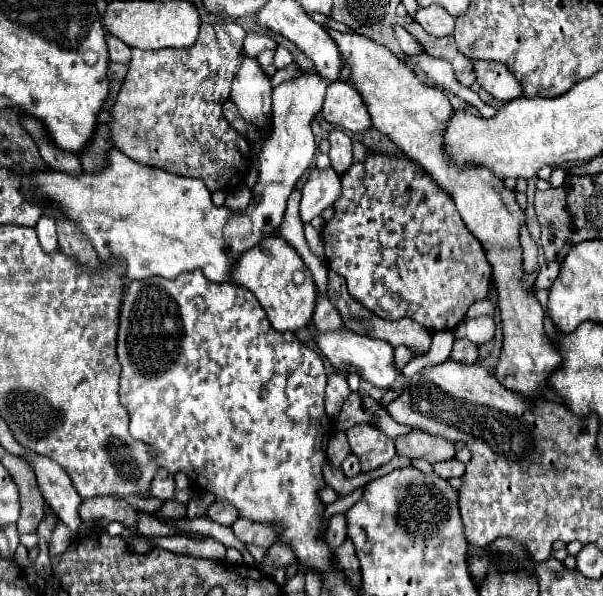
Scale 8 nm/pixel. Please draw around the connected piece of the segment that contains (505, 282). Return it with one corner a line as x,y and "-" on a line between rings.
326,28
326,32
336,42
342,60
350,70
350,84
364,98
374,128
396,142
396,146
412,160
420,162
438,182
438,186
454,198
466,228
472,230
488,252
488,262
492,264
494,282
498,284
500,292
500,316
504,330
504,346
496,368
496,378
506,388
516,390
526,398
536,398
540,390
548,386
548,374
558,368
560,354
554,350
544,332
544,310
540,302
526,292
520,280
522,250
518,242
518,228
524,222
524,212
518,208
514,192
506,190
504,182
500,178
492,178
488,170
456,170
456,166
444,158
440,150
440,134
452,106
438,88
418,80
418,76
408,70
386,46
380,46
362,34
342,34
332,28

